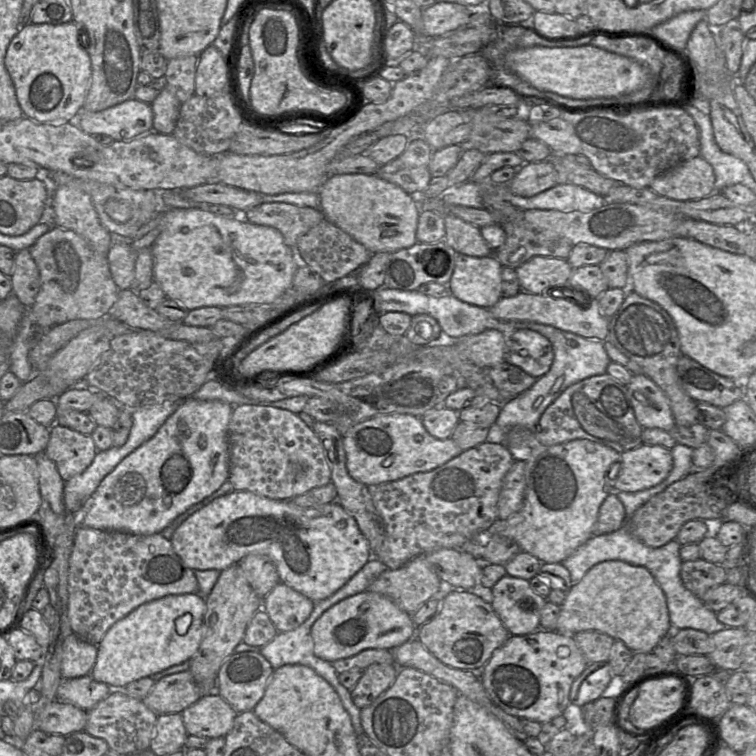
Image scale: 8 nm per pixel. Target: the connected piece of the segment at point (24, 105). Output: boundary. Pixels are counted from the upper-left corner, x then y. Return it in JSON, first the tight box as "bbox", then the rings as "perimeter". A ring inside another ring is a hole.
{"bbox":[4,22,91,123],"perimeter":[[[74,22],[62,24],[24,23],[7,47],[4,64],[13,82],[15,95],[24,117],[35,122],[64,123],[82,110],[91,81],[91,60],[87,53],[87,38],[80,34],[81,26]]]}

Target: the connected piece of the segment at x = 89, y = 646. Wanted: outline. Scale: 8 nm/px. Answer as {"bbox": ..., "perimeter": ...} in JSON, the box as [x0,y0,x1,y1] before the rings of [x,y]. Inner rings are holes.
{"bbox":[62,633,97,679],"perimeter":[[[74,633],[65,637],[62,643],[62,679],[90,675],[96,662],[97,652],[96,644],[82,640]]]}

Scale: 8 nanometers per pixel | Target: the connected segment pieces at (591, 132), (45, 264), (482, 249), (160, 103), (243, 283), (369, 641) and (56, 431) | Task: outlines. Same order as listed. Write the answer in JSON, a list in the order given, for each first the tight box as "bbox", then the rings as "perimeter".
[{"bbox":[531,107,700,189],"perimeter":[[[674,107],[564,113],[548,122],[531,123],[531,138],[545,143],[553,154],[583,155],[600,175],[636,189],[649,188],[657,176],[700,155],[697,124],[684,109]]]},{"bbox":[27,225,119,329],"perimeter":[[[52,225],[28,248],[40,275],[40,288],[34,304],[27,309],[37,329],[75,319],[96,319],[109,316],[119,288],[110,273],[107,255],[94,250],[76,232]]]},{"bbox":[443,216,493,257],"perimeter":[[[453,216],[443,217],[445,224],[444,241],[456,252],[473,257],[493,255],[484,241],[480,228]]]},{"bbox":[150,87,181,134],"perimeter":[[[165,87],[150,105],[153,111],[153,131],[172,134],[181,106],[177,97]]]},{"bbox":[151,206,300,311],"perimeter":[[[194,206],[185,209],[165,209],[164,212],[164,228],[151,246],[154,266],[153,281],[163,290],[166,298],[181,303],[189,311],[201,307],[230,307],[244,304],[268,304],[272,303],[281,296],[288,288],[292,286],[294,274],[300,264],[295,250],[289,247],[282,234],[275,228],[265,225],[257,225],[248,222],[240,213],[234,213],[234,216],[219,216],[211,213],[205,206]]]},{"bbox":[311,590,417,663],"perimeter":[[[366,590],[326,610],[312,625],[311,636],[315,655],[333,663],[366,649],[393,649],[414,638],[417,628],[412,615],[402,610],[392,599]]]},{"bbox":[44,423,98,482],"perimeter":[[[54,423],[49,432],[44,454],[54,462],[65,482],[81,474],[92,463],[98,450],[91,435],[58,423]]]}]

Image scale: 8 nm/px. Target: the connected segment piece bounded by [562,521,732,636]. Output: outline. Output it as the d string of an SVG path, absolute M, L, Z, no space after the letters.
M626 521L625 525L615 532L592 536L567 557L562 564L569 571L573 584L579 583L592 567L608 560L620 560L634 566L645 567L653 575L666 596L673 630L691 628L703 631L711 636L716 632L732 628L719 622L717 613L708 609L700 598L684 586L680 576L683 562L680 557L681 546L676 539L659 548L647 546L631 535L627 529Z

